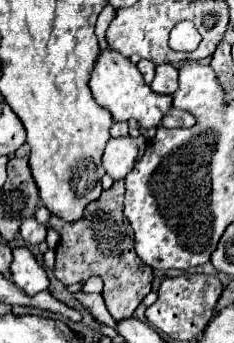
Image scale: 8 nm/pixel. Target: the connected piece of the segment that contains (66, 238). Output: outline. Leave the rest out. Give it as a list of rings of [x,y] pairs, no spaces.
[[[117,180],[109,190],[101,192],[101,198],[85,210],[85,216],[75,222],[65,222],[57,216],[49,218],[49,226],[59,234],[59,244],[55,248],[57,264],[55,278],[65,286],[75,282],[85,282],[89,276],[101,276],[105,282],[103,300],[109,314],[119,322],[129,318],[141,300],[151,292],[153,270],[143,264],[135,252],[135,240],[131,224],[121,216],[125,194],[125,182]]]

